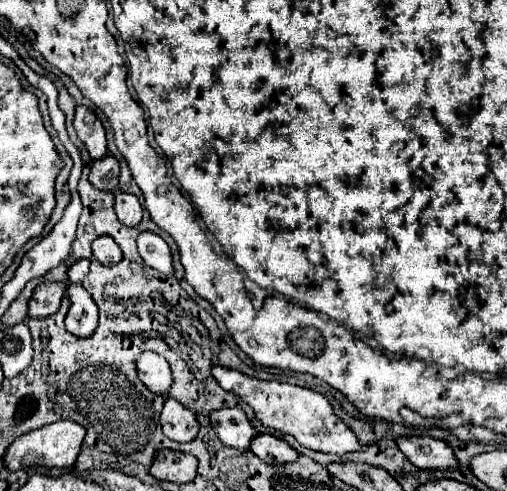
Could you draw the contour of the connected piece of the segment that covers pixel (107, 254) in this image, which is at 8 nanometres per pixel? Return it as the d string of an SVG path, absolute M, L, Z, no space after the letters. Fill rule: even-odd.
M110 236L96 238L92 242L92 250L94 250L94 258L102 264L118 264L122 260L122 250Z

